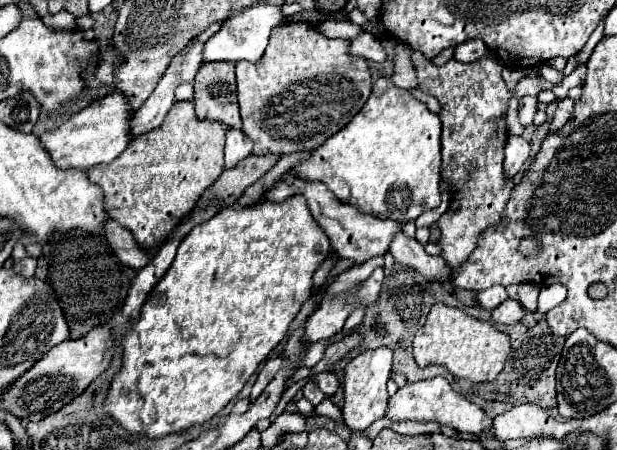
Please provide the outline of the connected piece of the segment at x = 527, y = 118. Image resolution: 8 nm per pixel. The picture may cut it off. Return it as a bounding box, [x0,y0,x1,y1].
[519,96,537,128]

